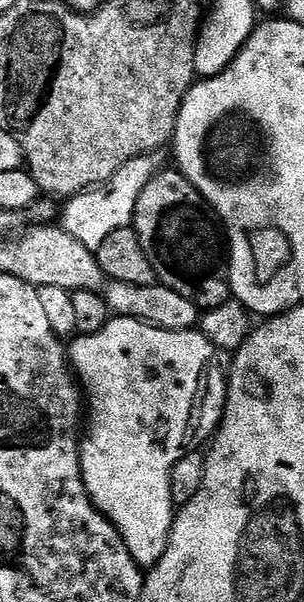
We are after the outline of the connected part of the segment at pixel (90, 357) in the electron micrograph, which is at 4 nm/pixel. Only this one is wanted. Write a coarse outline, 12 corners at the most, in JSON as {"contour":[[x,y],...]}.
{"contour":[[118,315],[67,355],[85,488],[141,569],[215,355]]}

